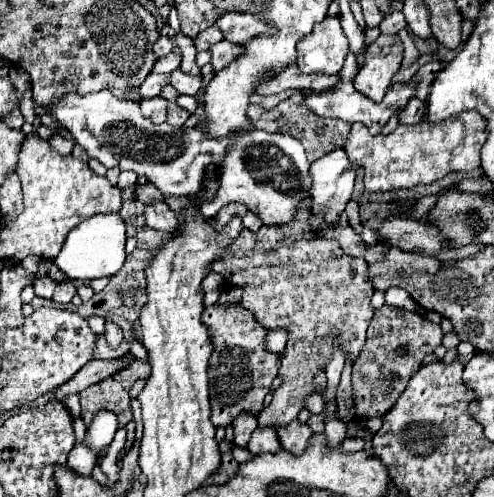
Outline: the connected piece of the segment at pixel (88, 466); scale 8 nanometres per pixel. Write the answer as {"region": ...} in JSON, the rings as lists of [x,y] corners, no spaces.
{"region":[[[74,445],[74,449],[70,451],[68,455],[68,467],[76,473],[82,473],[82,475],[90,475],[92,469],[96,465],[96,455],[84,445]]]}

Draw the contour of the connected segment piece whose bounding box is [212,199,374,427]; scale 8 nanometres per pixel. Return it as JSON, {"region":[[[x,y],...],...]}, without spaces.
{"region":[[[302,201],[298,207],[298,213],[294,219],[286,225],[262,225],[258,233],[252,233],[244,229],[224,251],[224,255],[214,263],[214,271],[224,275],[230,285],[240,285],[244,289],[242,295],[242,307],[250,309],[254,317],[266,327],[266,329],[286,329],[288,331],[288,343],[282,351],[282,365],[280,375],[284,377],[282,385],[276,389],[272,403],[260,411],[258,415],[258,427],[282,427],[296,419],[298,411],[304,407],[304,397],[314,393],[312,377],[318,369],[326,367],[330,355],[332,355],[332,335],[338,335],[338,341],[344,351],[350,351],[352,359],[358,357],[360,349],[364,347],[366,329],[374,315],[374,309],[370,305],[370,297],[374,293],[372,283],[366,273],[366,261],[354,259],[346,255],[336,239],[328,237],[314,237],[310,233],[310,213],[312,207],[308,207],[312,201]]]}

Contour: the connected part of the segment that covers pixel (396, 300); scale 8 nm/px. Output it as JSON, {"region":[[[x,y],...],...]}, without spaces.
{"region":[[[390,287],[384,291],[384,297],[386,297],[386,303],[394,305],[394,307],[404,307],[408,311],[414,311],[416,309],[416,303],[414,299],[408,295],[408,291],[400,289],[400,287]]]}

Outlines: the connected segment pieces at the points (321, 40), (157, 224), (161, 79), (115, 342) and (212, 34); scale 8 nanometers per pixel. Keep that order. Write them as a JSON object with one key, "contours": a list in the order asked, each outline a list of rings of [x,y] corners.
{"contours":[[[[326,17],[306,39],[298,43],[296,65],[302,73],[340,73],[348,55],[348,41],[338,17]]],[[[162,199],[146,203],[144,219],[146,219],[146,225],[150,225],[158,231],[172,231],[178,227],[178,219],[176,219],[174,211]]],[[[150,73],[150,75],[146,77],[146,81],[142,83],[142,89],[140,89],[142,99],[160,95],[160,91],[162,91],[164,85],[168,85],[168,75],[156,75],[156,73]]],[[[106,323],[106,333],[104,333],[104,337],[106,337],[106,341],[108,341],[108,345],[110,345],[112,349],[120,347],[120,343],[124,341],[122,329],[120,329],[118,325],[114,325],[114,323]]],[[[212,25],[210,29],[206,29],[206,31],[198,33],[198,37],[194,37],[194,47],[196,47],[196,51],[206,51],[206,49],[210,49],[210,45],[214,45],[218,41],[222,41],[222,33],[216,25]]]]}

